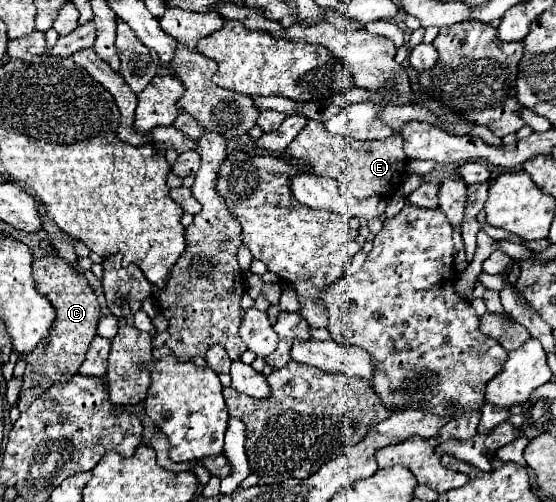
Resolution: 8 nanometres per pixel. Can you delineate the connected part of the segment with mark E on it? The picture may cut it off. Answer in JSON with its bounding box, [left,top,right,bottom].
[286,120,408,200]

